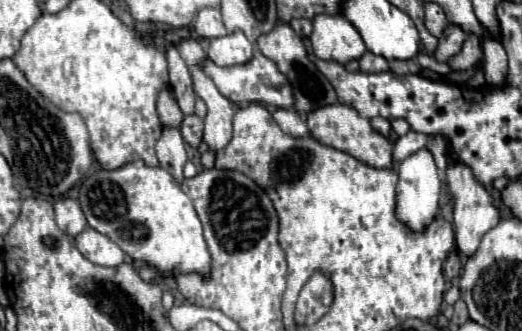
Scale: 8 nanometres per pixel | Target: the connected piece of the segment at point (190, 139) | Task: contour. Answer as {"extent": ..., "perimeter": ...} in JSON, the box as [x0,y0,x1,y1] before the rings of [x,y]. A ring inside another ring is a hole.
{"extent":[180,115,204,147],"perimeter":[[[186,115],[184,121],[182,121],[182,125],[180,125],[184,141],[188,145],[192,145],[192,147],[200,145],[200,141],[202,141],[202,129],[204,129],[204,121],[198,115]]]}

